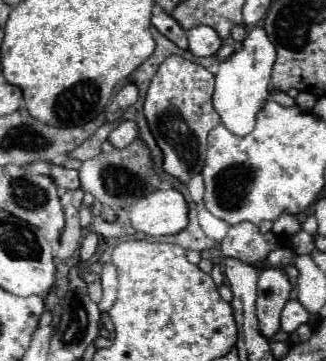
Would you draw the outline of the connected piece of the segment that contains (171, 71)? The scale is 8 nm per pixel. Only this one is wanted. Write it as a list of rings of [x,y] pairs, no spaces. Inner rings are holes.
[[[170,55],[160,65],[148,87],[144,115],[152,135],[164,151],[164,171],[184,183],[188,183],[194,173],[202,171],[208,131],[220,123],[220,117],[212,107],[212,93],[214,75],[202,65],[196,65],[180,55]]]

